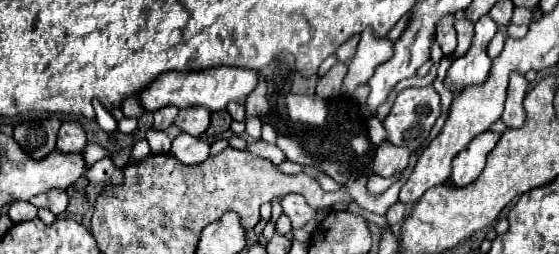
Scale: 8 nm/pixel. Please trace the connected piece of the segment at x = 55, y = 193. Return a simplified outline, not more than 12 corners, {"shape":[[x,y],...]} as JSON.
{"shape":[[63,189],[45,191],[29,201],[35,207],[47,207],[61,215],[69,205]]}

